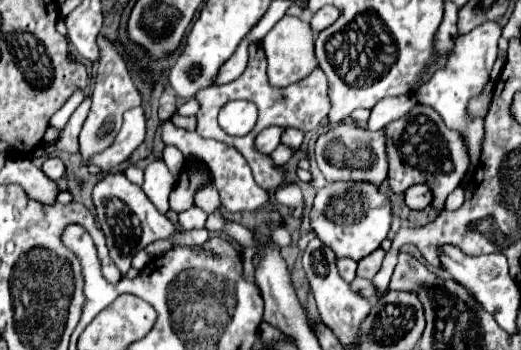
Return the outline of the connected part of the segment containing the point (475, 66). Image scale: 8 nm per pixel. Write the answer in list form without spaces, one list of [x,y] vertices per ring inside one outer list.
[[[488,20],[488,22],[480,24],[478,28],[474,28],[474,32],[458,36],[456,46],[454,46],[454,56],[450,56],[450,64],[446,64],[446,68],[442,72],[436,72],[416,92],[416,98],[418,98],[420,104],[426,104],[426,106],[434,108],[442,116],[442,120],[446,122],[448,128],[454,128],[456,132],[460,132],[464,136],[464,140],[468,144],[472,164],[476,164],[478,156],[480,156],[482,136],[484,136],[484,122],[482,120],[472,120],[466,114],[466,106],[468,106],[468,100],[472,96],[476,96],[478,92],[482,92],[482,88],[490,80],[490,70],[492,70],[492,64],[494,64],[496,52],[498,52],[500,30],[502,30],[500,22]]]

